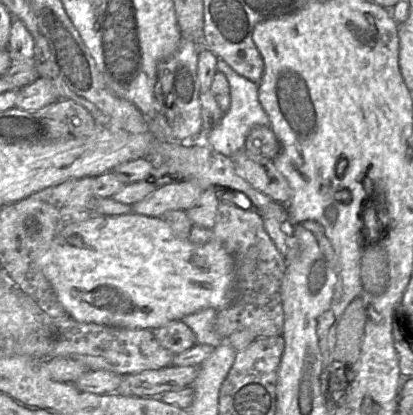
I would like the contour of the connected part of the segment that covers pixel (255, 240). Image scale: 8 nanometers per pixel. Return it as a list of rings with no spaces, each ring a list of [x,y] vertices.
[[[221,200],[217,210],[216,224],[212,228],[213,238],[219,240],[231,253],[235,265],[235,279],[230,302],[217,310],[215,330],[224,339],[239,331],[251,332],[255,338],[282,336],[284,328],[284,311],[281,286],[285,276],[286,264],[283,256],[269,237],[262,215],[259,211],[242,209]]]

